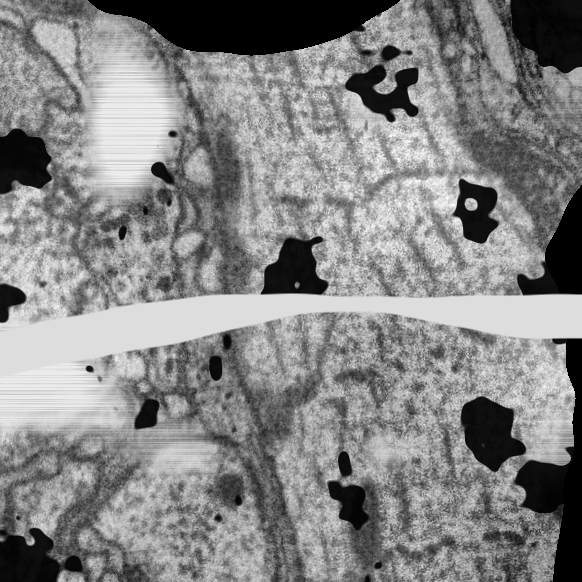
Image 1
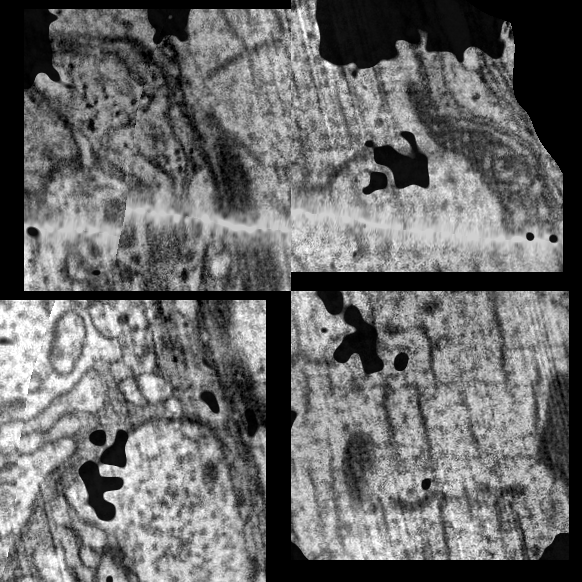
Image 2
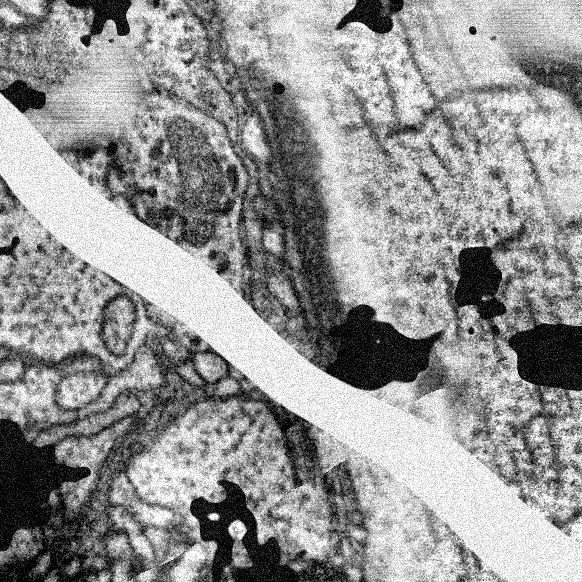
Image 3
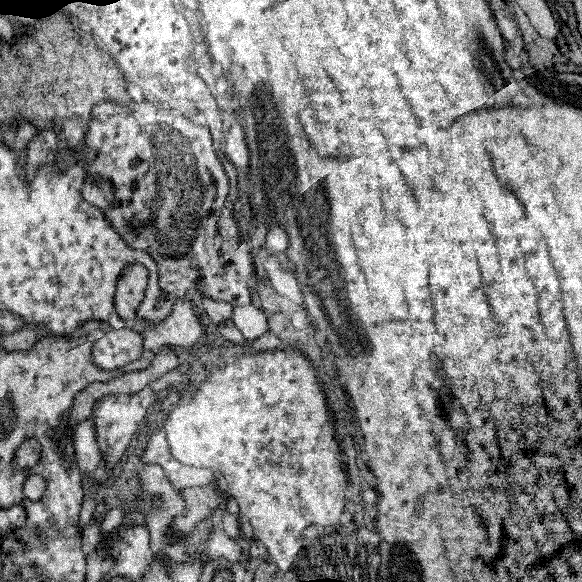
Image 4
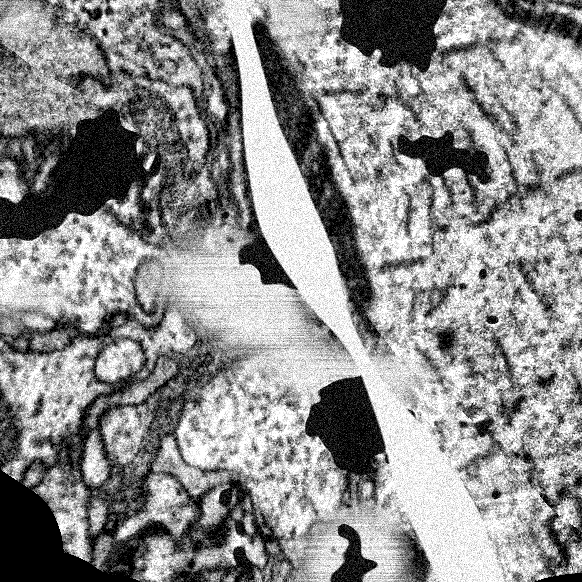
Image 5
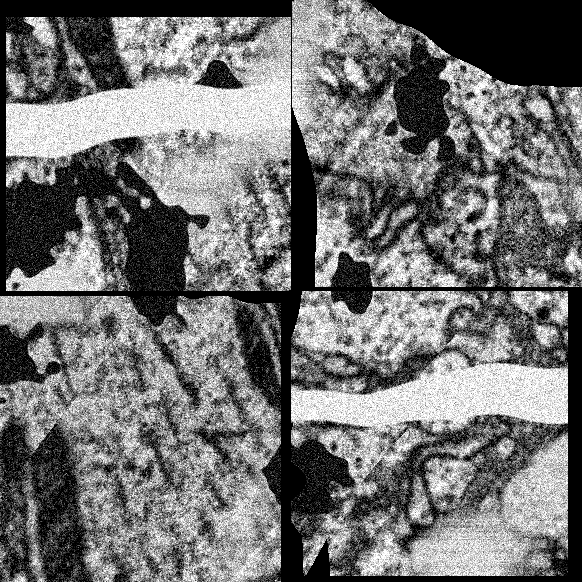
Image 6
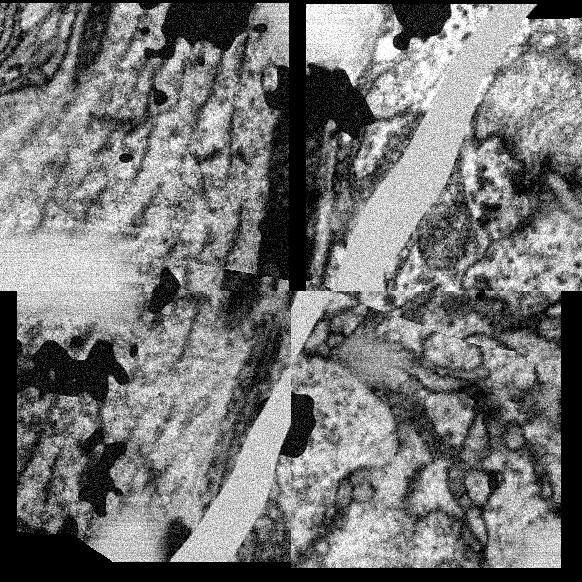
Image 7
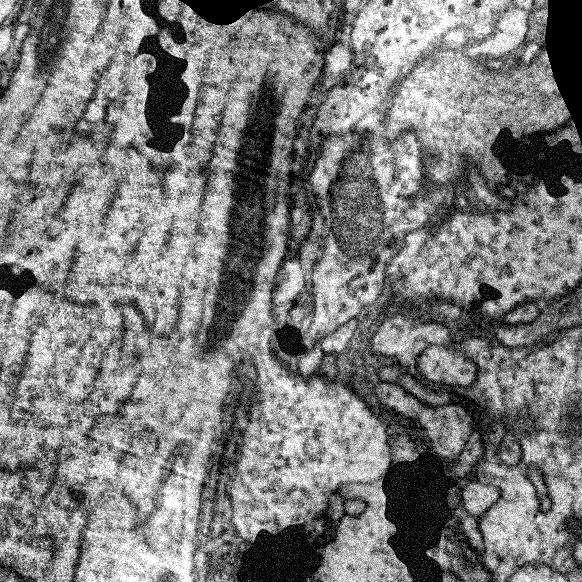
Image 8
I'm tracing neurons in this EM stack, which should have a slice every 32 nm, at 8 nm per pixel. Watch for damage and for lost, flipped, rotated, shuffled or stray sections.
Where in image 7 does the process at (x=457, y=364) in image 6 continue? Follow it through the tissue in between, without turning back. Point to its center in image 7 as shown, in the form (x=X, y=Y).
(x=446, y=349)

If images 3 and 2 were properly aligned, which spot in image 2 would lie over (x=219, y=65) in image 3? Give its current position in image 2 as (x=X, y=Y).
(x=173, y=114)

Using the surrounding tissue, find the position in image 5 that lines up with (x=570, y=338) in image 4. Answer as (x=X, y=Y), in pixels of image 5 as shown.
(x=572, y=266)

